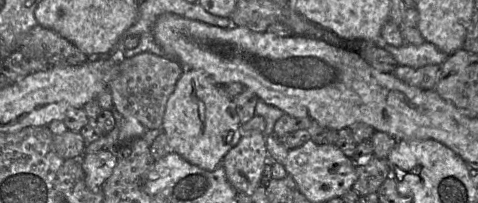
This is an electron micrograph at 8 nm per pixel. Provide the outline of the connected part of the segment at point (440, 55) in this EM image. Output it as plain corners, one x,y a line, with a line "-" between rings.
380,40
377,41
377,45
391,53
398,65
413,68
426,65
441,66
449,56
427,41
421,45
405,43
402,46
395,47

